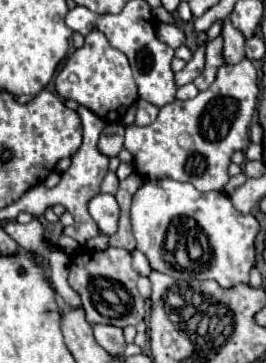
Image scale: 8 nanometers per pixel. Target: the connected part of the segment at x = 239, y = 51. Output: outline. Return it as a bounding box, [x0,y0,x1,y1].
[221,19,245,65]

